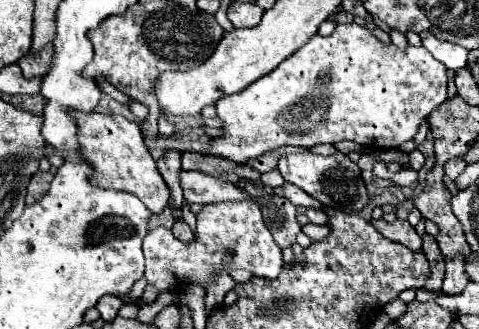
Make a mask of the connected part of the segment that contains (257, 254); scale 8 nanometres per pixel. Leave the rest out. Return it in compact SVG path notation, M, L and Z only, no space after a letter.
M252 200L246 202L218 202L202 206L198 214L198 234L190 244L182 244L164 228L156 228L144 238L144 256L146 256L146 280L156 286L160 292L174 290L176 280L204 284L212 278L212 270L242 268L254 276L276 278L282 272L284 260L282 250L272 240L270 230L266 228L260 206Z

